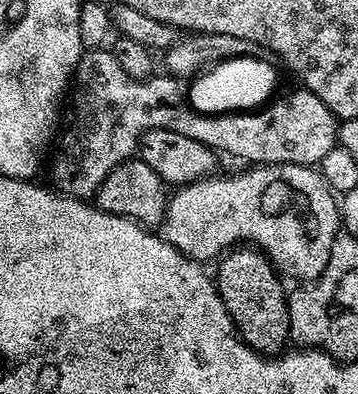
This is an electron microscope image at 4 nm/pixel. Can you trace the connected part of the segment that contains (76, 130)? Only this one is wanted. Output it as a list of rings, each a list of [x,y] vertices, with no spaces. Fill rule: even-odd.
[[[85,50],[70,87],[72,120],[64,136],[63,131],[59,136],[50,159],[51,186],[61,195],[91,200],[110,172],[137,154],[141,135],[150,129],[170,129],[194,137],[194,141],[217,153],[225,151],[236,159],[245,159],[248,165],[318,165],[326,153],[337,146],[338,120],[313,91],[295,90],[273,98],[259,109],[204,115],[184,100],[186,91],[181,80],[167,73],[153,74],[150,79],[132,79],[123,72],[111,50]]]

